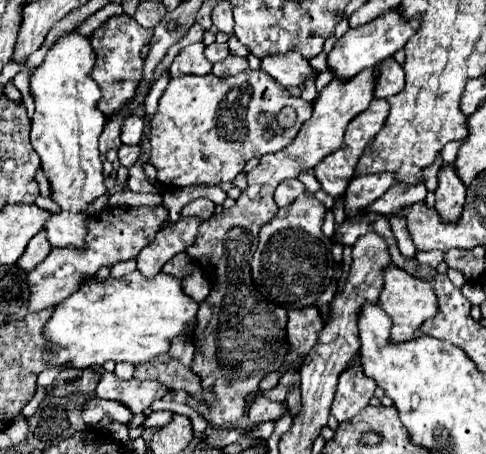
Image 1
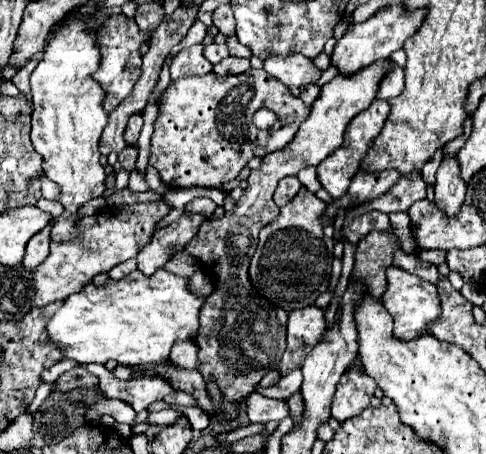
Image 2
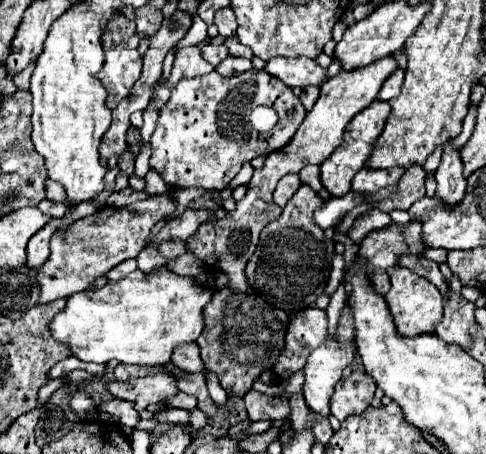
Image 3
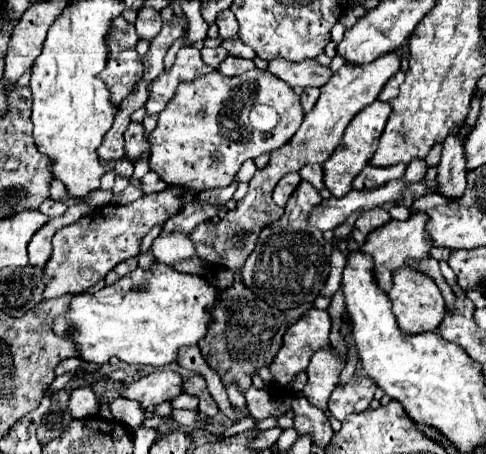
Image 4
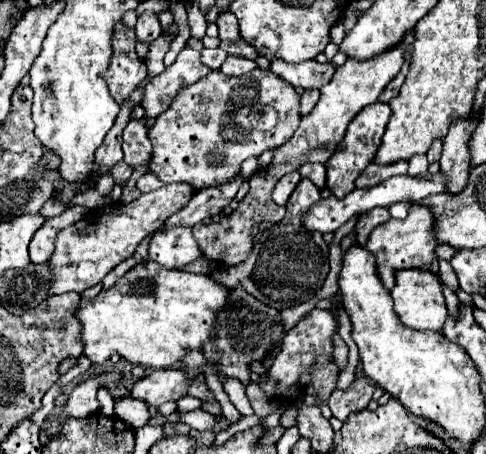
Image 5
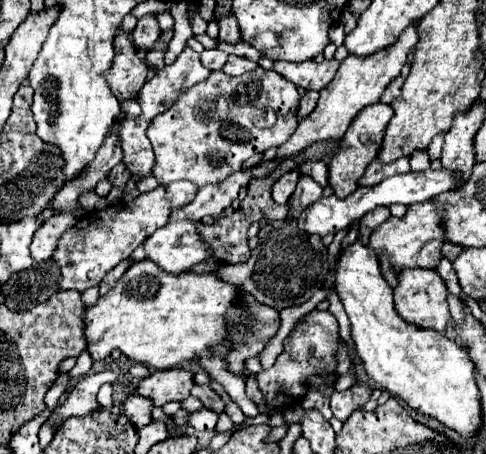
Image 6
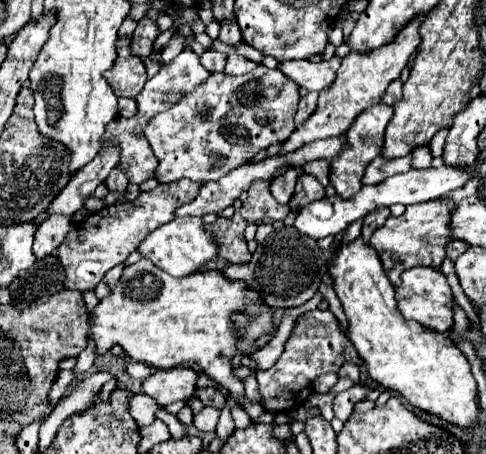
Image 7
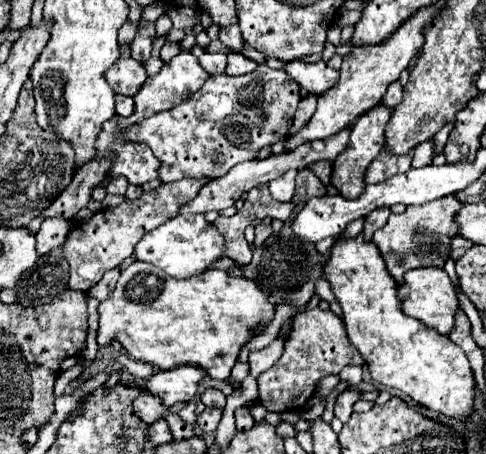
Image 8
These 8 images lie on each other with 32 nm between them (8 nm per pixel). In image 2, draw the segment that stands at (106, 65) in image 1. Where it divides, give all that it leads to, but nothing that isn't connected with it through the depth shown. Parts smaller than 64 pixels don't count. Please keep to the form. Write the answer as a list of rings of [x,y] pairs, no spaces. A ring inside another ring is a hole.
[[[124,14],[118,16],[110,16],[104,26],[100,28],[100,50],[102,50],[102,64],[96,72],[96,80],[100,82],[100,86],[106,92],[104,98],[104,108],[110,112],[112,108],[116,108],[116,104],[120,104],[120,100],[124,100],[124,96],[128,96],[132,92],[132,86],[136,84],[136,80],[140,78],[142,72],[142,56],[138,52],[140,44],[148,40],[148,36],[144,36],[144,32],[140,32],[136,28],[136,22],[126,18]]]

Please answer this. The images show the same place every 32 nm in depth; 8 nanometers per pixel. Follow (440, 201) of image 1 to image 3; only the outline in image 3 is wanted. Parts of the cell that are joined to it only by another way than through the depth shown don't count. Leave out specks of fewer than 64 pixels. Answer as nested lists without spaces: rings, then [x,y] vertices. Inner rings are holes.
[[[448,140],[444,144],[442,162],[436,170],[436,182],[438,182],[436,194],[440,196],[440,200],[444,200],[444,204],[454,204],[464,198],[466,178],[462,172],[464,172],[464,162],[460,156],[460,148],[456,148],[452,140]]]

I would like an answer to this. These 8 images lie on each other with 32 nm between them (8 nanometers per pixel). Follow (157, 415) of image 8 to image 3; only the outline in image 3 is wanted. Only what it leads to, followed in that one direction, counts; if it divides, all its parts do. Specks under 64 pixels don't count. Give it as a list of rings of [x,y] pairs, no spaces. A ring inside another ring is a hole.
[[[114,398],[110,402],[100,404],[98,412],[102,412],[102,410],[110,412],[118,424],[124,424],[130,428],[134,428],[140,422],[140,412],[136,412],[136,406],[132,406],[132,402],[120,400],[120,398]]]

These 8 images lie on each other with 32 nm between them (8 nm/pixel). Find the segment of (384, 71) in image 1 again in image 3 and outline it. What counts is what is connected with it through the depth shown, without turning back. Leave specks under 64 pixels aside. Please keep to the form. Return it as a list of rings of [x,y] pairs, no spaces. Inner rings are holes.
[[[398,68],[398,70],[396,70],[396,72],[382,84],[382,90],[380,90],[378,100],[390,100],[390,98],[398,96],[402,82],[404,82],[404,72]]]

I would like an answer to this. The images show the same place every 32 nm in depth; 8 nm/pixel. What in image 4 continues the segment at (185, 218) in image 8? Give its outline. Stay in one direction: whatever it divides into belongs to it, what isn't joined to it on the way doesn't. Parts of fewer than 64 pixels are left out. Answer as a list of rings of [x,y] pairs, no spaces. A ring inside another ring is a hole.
[[[180,230],[156,236],[150,246],[150,252],[156,262],[168,264],[168,266],[176,266],[184,260],[196,258],[196,248],[190,234],[180,232]]]

